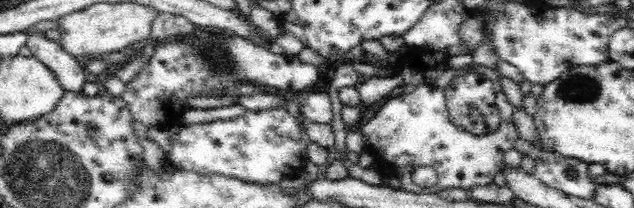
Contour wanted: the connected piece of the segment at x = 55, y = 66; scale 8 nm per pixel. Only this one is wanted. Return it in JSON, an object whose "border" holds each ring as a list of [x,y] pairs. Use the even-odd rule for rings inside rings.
{"border":[[[27,32],[27,36],[27,48],[39,62],[47,66],[62,90],[82,94],[83,84],[86,82],[85,69],[76,58],[67,54],[59,43],[45,36],[45,32]]]}

